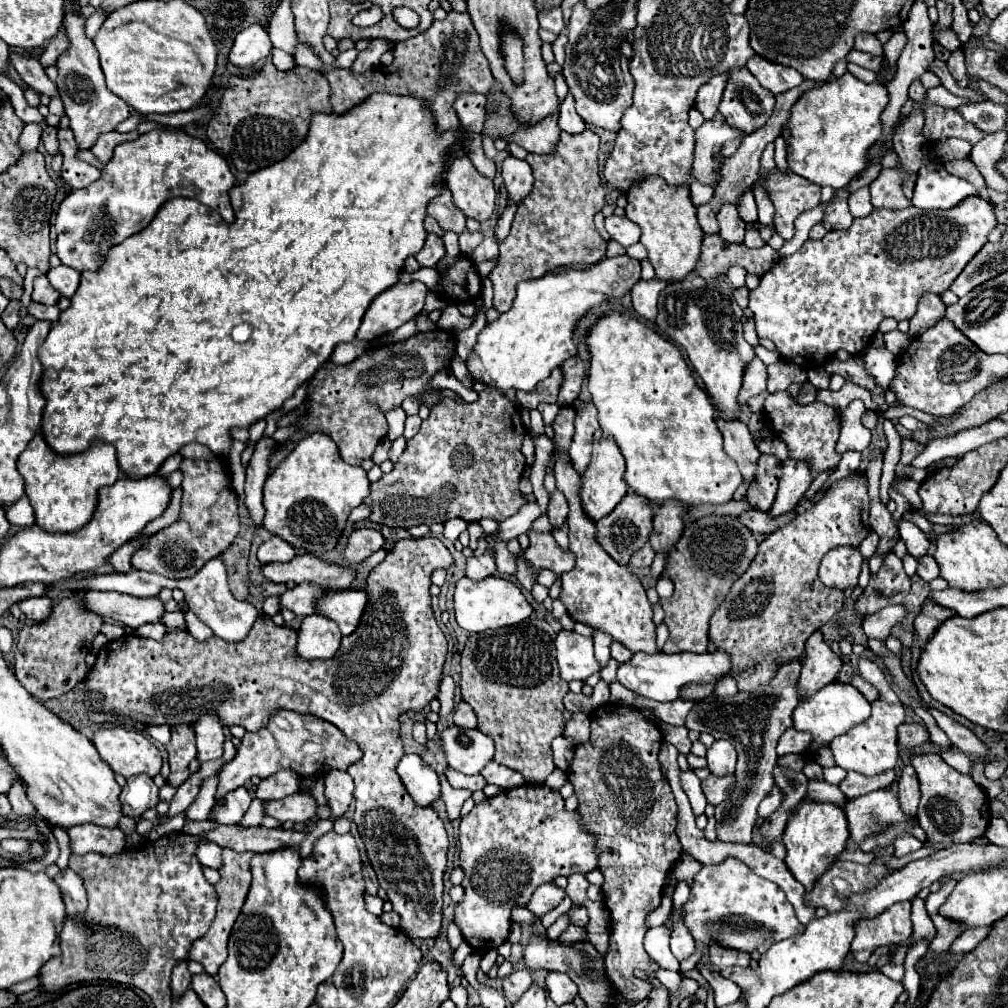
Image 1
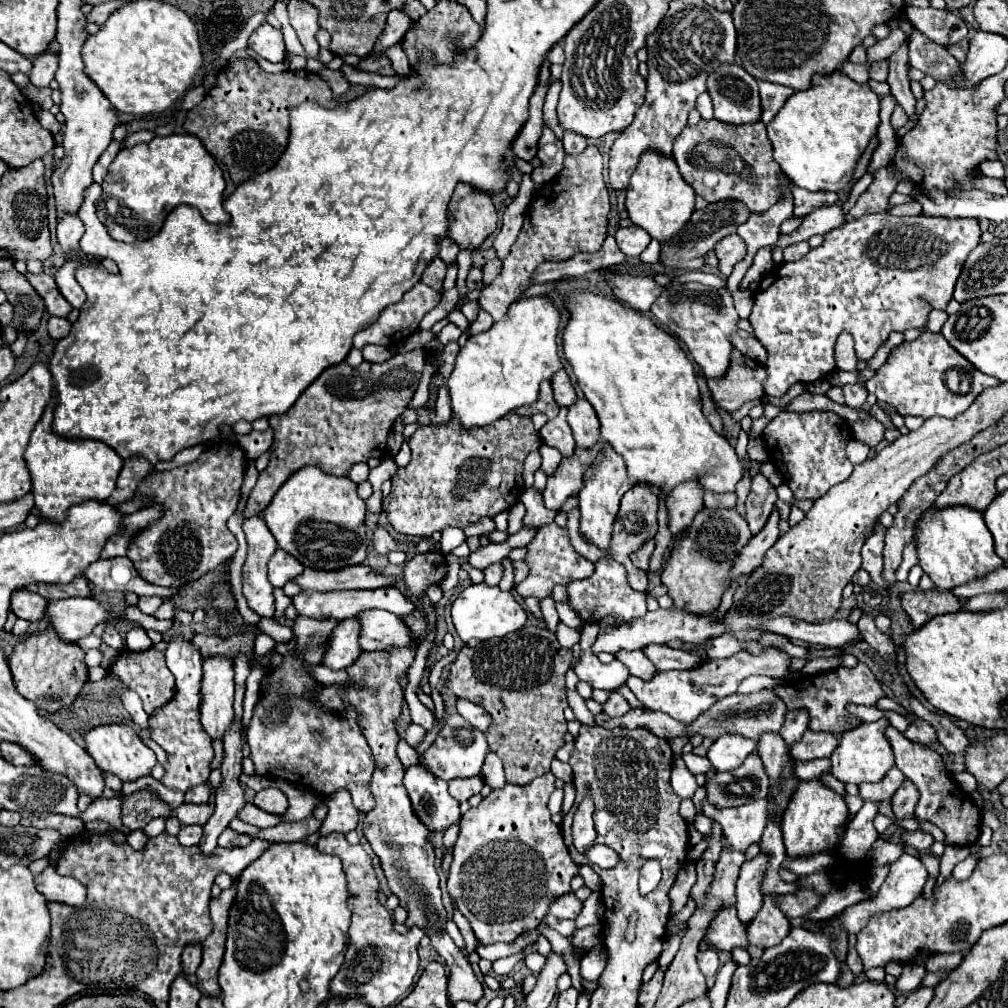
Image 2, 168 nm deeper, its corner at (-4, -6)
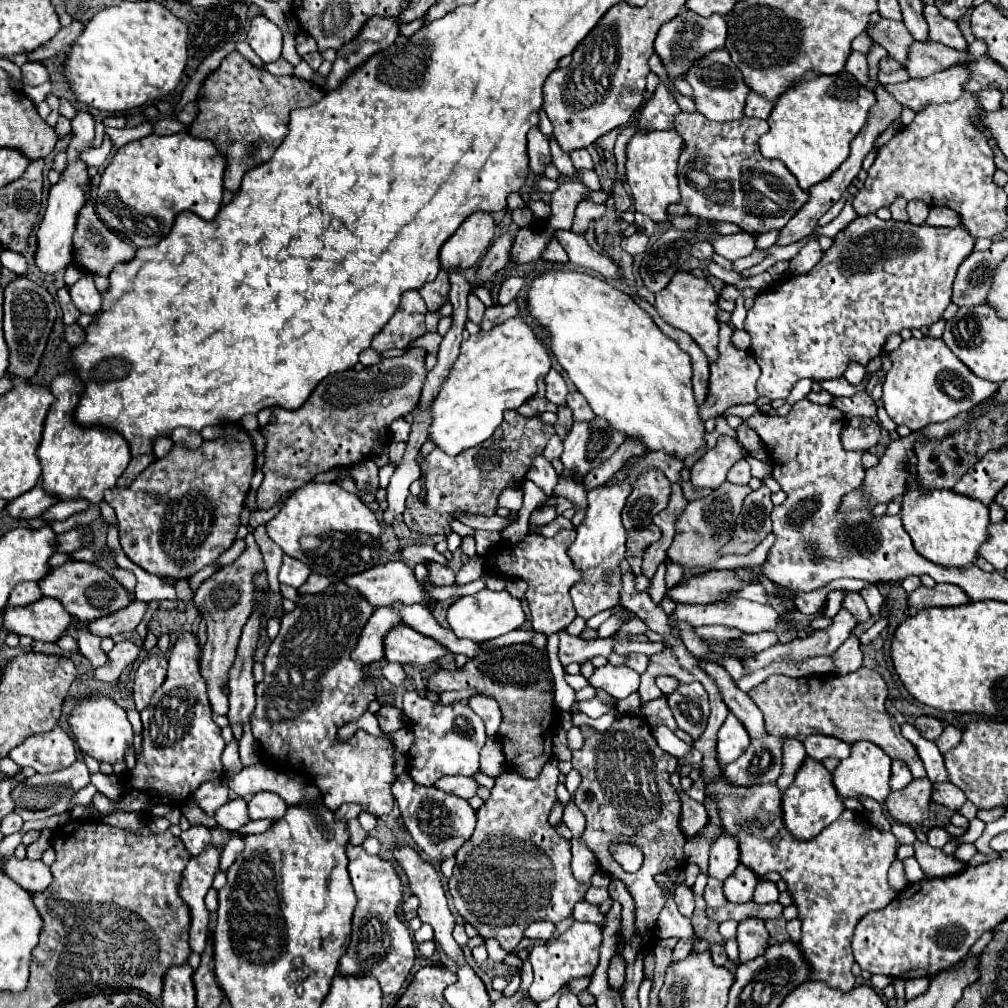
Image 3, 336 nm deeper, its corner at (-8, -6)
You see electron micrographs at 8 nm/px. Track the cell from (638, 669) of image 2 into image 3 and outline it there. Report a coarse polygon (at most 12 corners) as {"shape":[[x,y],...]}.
{"shape":[[657,676],[655,684],[671,694],[679,682],[671,676]]}

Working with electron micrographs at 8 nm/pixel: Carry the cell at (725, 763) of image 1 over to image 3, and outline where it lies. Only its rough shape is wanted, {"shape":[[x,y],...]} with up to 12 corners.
{"shape":[[729,714],[717,736],[719,764],[747,750],[745,726]]}

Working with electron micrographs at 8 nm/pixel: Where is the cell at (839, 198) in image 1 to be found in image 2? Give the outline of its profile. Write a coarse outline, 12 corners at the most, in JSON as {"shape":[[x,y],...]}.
{"shape":[[839,204],[803,218],[795,232],[771,246],[785,250],[815,234],[827,234],[845,222]]}

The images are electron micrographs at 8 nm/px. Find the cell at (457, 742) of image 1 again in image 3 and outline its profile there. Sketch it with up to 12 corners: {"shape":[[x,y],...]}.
{"shape":[[415,690],[403,712],[415,734],[409,776],[433,786],[473,776],[487,734],[465,702]]}

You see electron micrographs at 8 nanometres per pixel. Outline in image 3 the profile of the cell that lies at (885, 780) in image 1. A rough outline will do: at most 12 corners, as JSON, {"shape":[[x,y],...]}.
{"shape":[[893,762],[891,792],[903,790],[913,780],[909,768]]}

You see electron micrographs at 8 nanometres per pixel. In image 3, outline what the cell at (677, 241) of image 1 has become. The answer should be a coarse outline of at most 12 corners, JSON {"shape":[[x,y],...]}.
{"shape":[[675,130],[627,144],[633,206],[653,222],[679,202]]}

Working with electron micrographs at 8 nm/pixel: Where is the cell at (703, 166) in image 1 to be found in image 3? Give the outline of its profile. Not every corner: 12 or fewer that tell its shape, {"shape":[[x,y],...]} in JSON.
{"shape":[[681,112],[669,214],[781,230],[807,202],[767,120]]}

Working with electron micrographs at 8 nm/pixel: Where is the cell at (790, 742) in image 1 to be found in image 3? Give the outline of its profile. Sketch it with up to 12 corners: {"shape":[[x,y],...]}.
{"shape":[[809,736],[805,750],[815,760],[847,758],[849,744],[831,736]]}

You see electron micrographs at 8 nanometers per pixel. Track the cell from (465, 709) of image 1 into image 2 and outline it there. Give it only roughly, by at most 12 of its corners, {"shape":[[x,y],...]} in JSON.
{"shape":[[457,700],[457,712],[477,730],[491,726],[491,714],[471,700]]}

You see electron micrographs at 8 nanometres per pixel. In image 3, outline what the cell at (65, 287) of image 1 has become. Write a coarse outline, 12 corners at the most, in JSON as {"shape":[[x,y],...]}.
{"shape":[[83,274],[69,294],[81,314],[101,310],[101,294],[93,278]]}

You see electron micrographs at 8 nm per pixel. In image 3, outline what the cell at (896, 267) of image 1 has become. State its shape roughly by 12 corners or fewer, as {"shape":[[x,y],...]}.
{"shape":[[855,218],[747,312],[759,396],[931,326],[975,240]]}

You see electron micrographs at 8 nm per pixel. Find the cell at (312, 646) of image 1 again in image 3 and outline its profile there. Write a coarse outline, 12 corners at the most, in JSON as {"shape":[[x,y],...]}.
{"shape":[[377,608],[359,634],[351,658],[359,664],[383,660],[383,638],[401,618]]}

